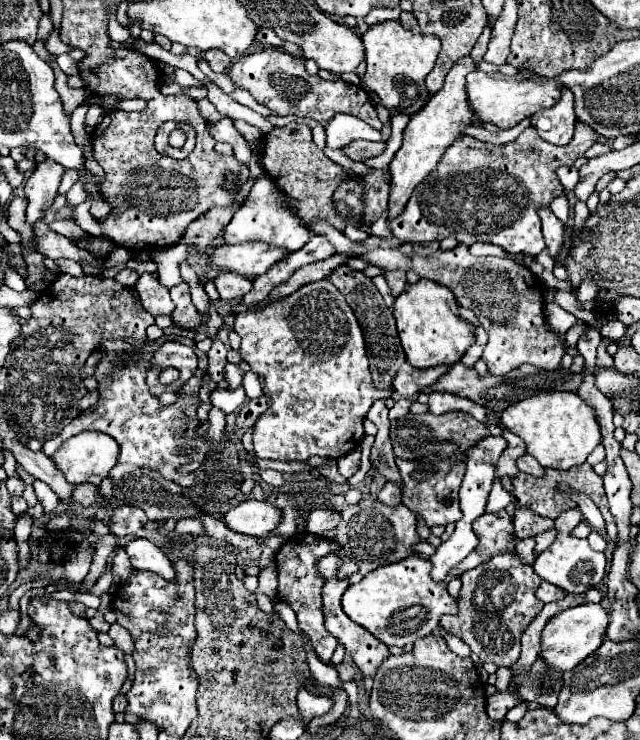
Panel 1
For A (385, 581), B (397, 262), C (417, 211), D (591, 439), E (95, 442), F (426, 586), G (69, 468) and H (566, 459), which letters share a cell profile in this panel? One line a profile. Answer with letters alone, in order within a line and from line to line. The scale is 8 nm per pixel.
A F
B
C
D H
E G

